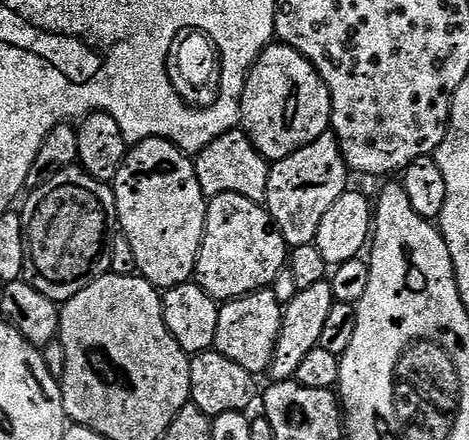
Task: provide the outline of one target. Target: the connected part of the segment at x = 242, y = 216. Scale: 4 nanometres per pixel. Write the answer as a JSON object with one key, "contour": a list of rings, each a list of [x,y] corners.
{"contour":[[[223,193],[222,195],[212,196],[208,200],[205,208],[205,232],[203,233],[203,241],[201,242],[201,252],[197,258],[197,269],[195,272],[195,282],[201,286],[207,294],[216,301],[228,301],[230,299],[238,299],[244,295],[249,295],[252,291],[263,291],[274,286],[273,282],[276,281],[287,267],[287,260],[291,254],[291,248],[288,243],[285,242],[283,233],[277,228],[273,218],[269,216],[268,210],[262,204],[251,201],[247,197],[243,197],[239,193]]]}

